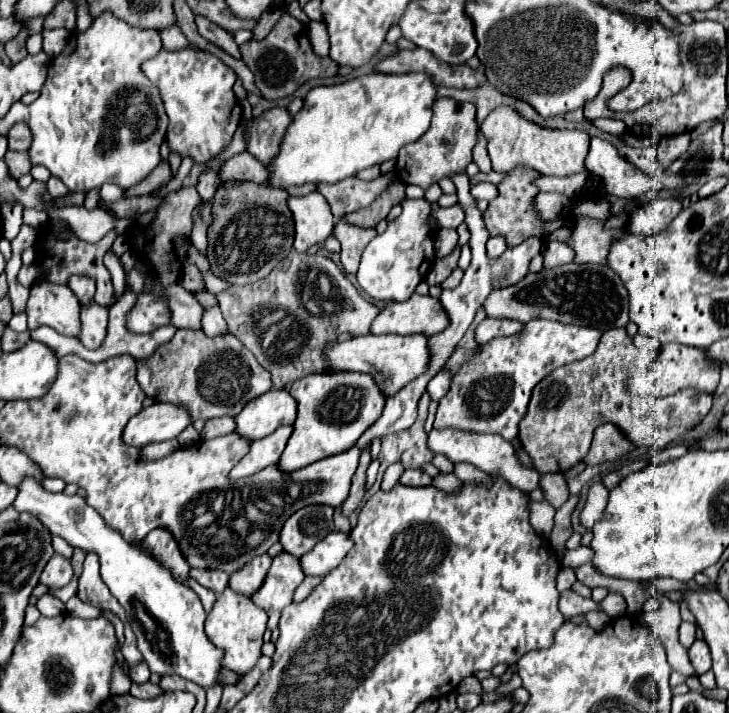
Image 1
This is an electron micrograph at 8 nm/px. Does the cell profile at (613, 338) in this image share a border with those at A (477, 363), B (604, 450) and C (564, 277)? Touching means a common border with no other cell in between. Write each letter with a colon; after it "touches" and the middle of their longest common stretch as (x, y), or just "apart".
A: touches (549, 373)
B: touches (617, 428)
C: touches (614, 327)

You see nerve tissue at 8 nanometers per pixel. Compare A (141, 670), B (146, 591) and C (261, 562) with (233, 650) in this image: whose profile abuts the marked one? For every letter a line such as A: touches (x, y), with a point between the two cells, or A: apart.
A: apart
B: touches (213, 642)
C: touches (239, 593)

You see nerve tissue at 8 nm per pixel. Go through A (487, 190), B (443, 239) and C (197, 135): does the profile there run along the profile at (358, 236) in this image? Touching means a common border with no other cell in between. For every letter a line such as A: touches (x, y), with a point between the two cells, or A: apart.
A: apart
B: apart
C: apart

